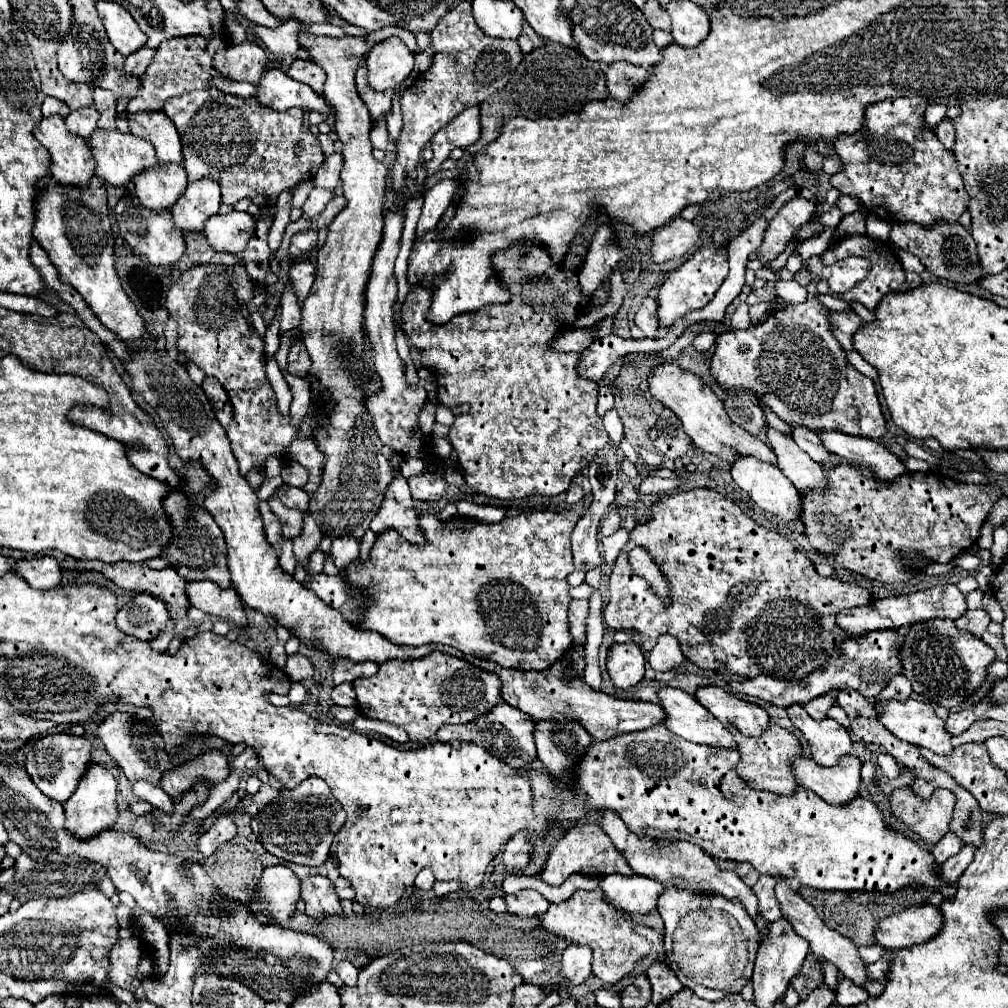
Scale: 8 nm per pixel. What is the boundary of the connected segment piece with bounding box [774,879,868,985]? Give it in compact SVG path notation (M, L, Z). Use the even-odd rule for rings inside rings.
M780 879L780 881L776 883L774 893L776 893L776 899L778 899L778 903L780 903L782 917L792 925L792 929L794 929L800 937L804 937L804 939L810 943L810 953L814 953L816 957L824 957L826 961L834 963L836 969L838 969L844 977L848 977L850 981L854 981L856 985L864 985L864 983L868 981L866 965L864 965L862 959L858 957L858 947L856 947L850 939L846 939L846 937L842 937L840 933L828 929L828 927L820 921L820 917L816 915L814 907L812 907L810 903L806 903L784 879Z

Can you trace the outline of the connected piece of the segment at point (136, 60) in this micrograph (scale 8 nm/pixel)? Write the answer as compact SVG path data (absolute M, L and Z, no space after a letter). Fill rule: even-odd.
M142 47L140 51L128 55L124 59L124 73L128 73L128 75L144 75L144 71L148 69L148 65L154 59L154 53L156 51L150 49L150 47Z

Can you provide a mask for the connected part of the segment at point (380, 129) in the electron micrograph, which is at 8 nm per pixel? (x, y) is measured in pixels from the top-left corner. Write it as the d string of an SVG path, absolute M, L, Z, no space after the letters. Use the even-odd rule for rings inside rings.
M384 117L384 119L380 119L380 123L374 123L370 137L372 137L372 145L374 145L374 149L386 149L386 145L388 145L386 117Z

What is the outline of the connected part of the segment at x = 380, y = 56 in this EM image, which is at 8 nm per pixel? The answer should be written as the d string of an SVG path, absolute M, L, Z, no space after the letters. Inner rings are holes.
M400 37L380 41L368 53L368 83L376 91L400 89L400 83L412 73L414 53L402 43Z

